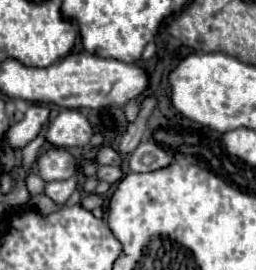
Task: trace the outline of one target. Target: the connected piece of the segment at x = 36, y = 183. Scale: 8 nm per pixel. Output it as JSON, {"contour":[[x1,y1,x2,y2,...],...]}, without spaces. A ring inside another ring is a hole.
{"contour":[[29,173,25,183,27,183,27,191,29,191,29,195,43,193,43,189,45,189,45,181,43,181,39,175,35,175,35,173]]}

